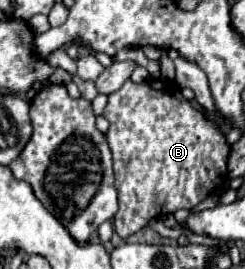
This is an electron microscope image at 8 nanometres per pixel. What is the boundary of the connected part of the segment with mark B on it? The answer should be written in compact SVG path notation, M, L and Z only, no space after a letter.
M127 80L117 92L107 96L103 116L111 128L107 132L107 144L113 152L115 188L119 194L119 210L115 214L115 230L121 238L127 238L149 224L151 218L163 218L179 208L191 210L211 192L215 192L227 180L229 144L217 122L205 112L197 110L171 80L145 80L135 84Z

